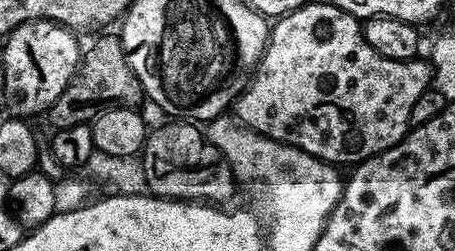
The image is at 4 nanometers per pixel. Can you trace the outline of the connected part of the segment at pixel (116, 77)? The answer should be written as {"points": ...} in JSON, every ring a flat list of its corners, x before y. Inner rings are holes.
{"points":[[117,36,102,37,87,53,85,50,74,78,68,83,68,87,64,87,60,99,56,99,56,103,50,105,48,116,55,130,76,127,98,117,98,101,112,101,108,103,118,107,134,107,138,105,138,100,143,100,143,97,142,85,128,67,121,40]]}

